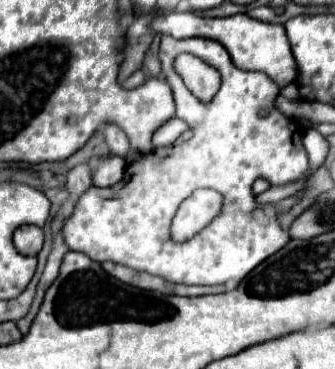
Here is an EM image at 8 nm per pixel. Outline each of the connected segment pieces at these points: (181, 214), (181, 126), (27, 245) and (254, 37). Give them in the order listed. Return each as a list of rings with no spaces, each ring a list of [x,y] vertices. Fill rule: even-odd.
[[[194,190],[190,198],[186,198],[170,226],[172,240],[186,242],[194,234],[198,234],[218,212],[222,206],[222,196],[214,190]]]
[[[172,116],[166,124],[162,124],[162,128],[158,128],[158,130],[154,132],[152,137],[153,145],[159,148],[172,144],[186,128],[188,128],[188,124],[184,124],[178,116]]]
[[[20,226],[14,232],[14,246],[24,256],[36,256],[44,244],[44,230],[38,226]]]
[[[168,12],[166,16],[156,18],[150,24],[150,28],[160,34],[170,34],[174,38],[190,38],[190,36],[212,38],[228,50],[232,62],[238,68],[266,72],[278,86],[286,86],[288,82],[294,82],[296,78],[296,62],[290,52],[290,44],[288,44],[286,30],[282,24],[264,24],[246,14],[234,14],[226,18],[206,18],[194,12],[180,12],[180,14]]]

